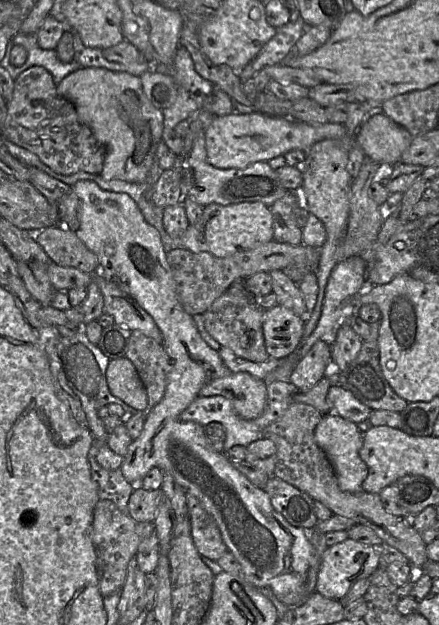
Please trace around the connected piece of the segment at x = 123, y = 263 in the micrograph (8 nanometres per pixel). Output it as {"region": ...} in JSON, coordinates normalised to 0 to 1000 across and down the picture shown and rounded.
{"region":[[[200,288],[178,290],[162,298],[159,309],[132,325],[132,338],[134,352],[146,362],[221,408],[226,435],[237,445],[296,472],[349,509],[369,534],[367,550],[387,573],[374,634],[335,658],[317,701],[298,707],[282,730],[276,754],[285,768],[298,774],[317,773],[346,749],[364,749],[369,755],[390,758],[424,790],[444,794],[485,827],[517,880],[549,904],[558,926],[585,942],[613,941],[624,955],[656,971],[688,968],[702,957],[699,915],[711,886],[704,850],[658,838],[622,813],[601,782],[579,778],[535,750],[508,723],[481,720],[469,707],[467,683],[440,674],[408,670],[469,614],[528,595],[510,584],[497,563],[460,542],[440,506],[419,498],[360,368],[335,357],[314,328],[292,310],[235,304],[216,291]]]}

